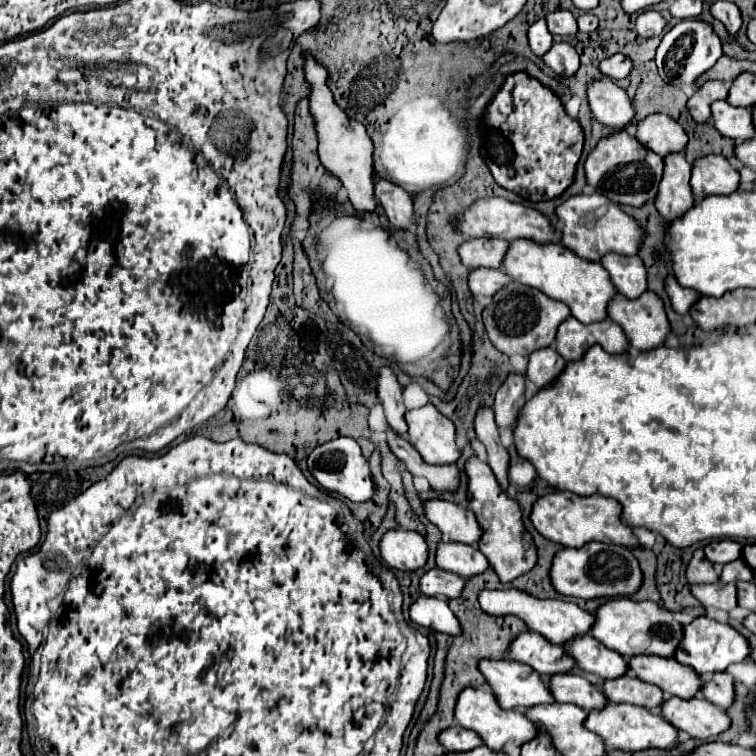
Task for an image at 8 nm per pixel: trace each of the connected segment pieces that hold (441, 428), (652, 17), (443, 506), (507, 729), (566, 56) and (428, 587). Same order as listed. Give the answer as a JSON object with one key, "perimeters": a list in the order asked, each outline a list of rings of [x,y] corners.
{"perimeters":[[[[432,403],[406,413],[408,439],[432,465],[456,463],[462,449],[456,445],[456,425]]],[[[654,9],[644,11],[636,19],[636,33],[640,37],[646,37],[646,39],[648,37],[660,37],[664,33],[664,27],[666,27],[666,19]]],[[[442,499],[424,501],[426,517],[442,531],[444,541],[474,545],[482,537],[482,527],[476,521],[472,511],[466,511],[462,505]]],[[[488,685],[480,687],[480,689],[462,691],[462,695],[458,697],[458,703],[456,703],[456,723],[466,729],[476,731],[492,751],[504,749],[506,743],[514,743],[514,745],[522,747],[524,743],[532,741],[538,735],[536,725],[526,717],[526,709],[508,709],[508,711],[502,709],[498,705],[496,695],[492,693],[492,689]]],[[[554,43],[554,47],[542,59],[560,77],[572,77],[580,67],[578,53],[570,43]]],[[[432,569],[420,577],[420,589],[428,597],[444,597],[458,599],[462,595],[466,581],[458,579],[458,575],[450,575],[442,569]]]]}

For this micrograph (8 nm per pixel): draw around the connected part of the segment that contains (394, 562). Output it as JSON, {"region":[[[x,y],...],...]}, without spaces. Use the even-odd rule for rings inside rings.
{"region":[[[388,531],[380,541],[380,551],[390,567],[402,571],[420,569],[428,561],[428,543],[416,531]]]}

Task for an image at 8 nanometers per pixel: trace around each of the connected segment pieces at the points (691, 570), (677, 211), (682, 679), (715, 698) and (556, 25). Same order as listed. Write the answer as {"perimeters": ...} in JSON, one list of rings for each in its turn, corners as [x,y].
{"perimeters":[[[[702,549],[694,551],[692,561],[688,563],[688,569],[686,569],[686,577],[692,585],[696,585],[696,583],[716,583],[720,579],[716,567],[704,557]]],[[[684,155],[664,157],[664,177],[658,187],[656,209],[664,217],[664,223],[670,225],[674,219],[680,219],[694,205],[694,195],[690,191],[690,171],[692,165]]],[[[638,655],[628,659],[630,675],[658,685],[666,695],[680,699],[694,699],[702,691],[702,677],[688,665],[678,663],[676,659],[662,659],[656,655]]],[[[718,673],[718,675],[708,675],[706,679],[706,691],[702,693],[706,699],[710,699],[714,705],[722,709],[730,709],[734,703],[734,677],[730,673]]],[[[570,11],[550,13],[550,15],[546,15],[546,23],[548,23],[550,33],[554,33],[554,35],[568,37],[568,35],[576,35],[576,33],[578,33],[576,17],[574,17]]]]}

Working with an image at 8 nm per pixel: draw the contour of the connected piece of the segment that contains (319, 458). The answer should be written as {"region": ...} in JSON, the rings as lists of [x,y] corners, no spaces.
{"region":[[[338,437],[316,447],[308,457],[308,469],[326,491],[338,493],[350,501],[370,501],[376,495],[376,485],[368,467],[368,459],[362,455],[360,445],[350,437]]]}

